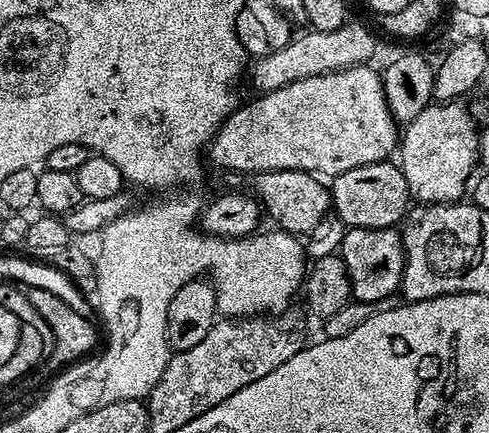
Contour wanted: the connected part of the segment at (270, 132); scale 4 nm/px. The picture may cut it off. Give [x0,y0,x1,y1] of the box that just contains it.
[209,65,401,177]

